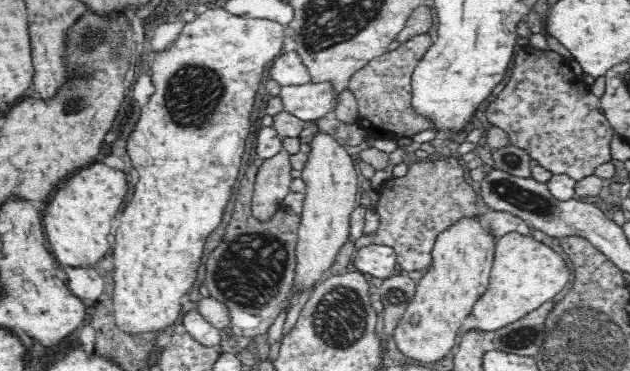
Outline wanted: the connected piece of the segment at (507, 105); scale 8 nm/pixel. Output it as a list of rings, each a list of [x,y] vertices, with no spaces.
[[[521,42],[521,49],[512,57],[512,64],[510,79],[483,111],[490,125],[500,127],[507,134],[509,144],[523,149],[552,174],[568,175],[576,182],[593,174],[598,165],[612,159],[609,144],[613,139],[613,127],[605,114],[599,111],[601,100],[591,92],[590,86],[565,57],[549,48],[539,49]]]

